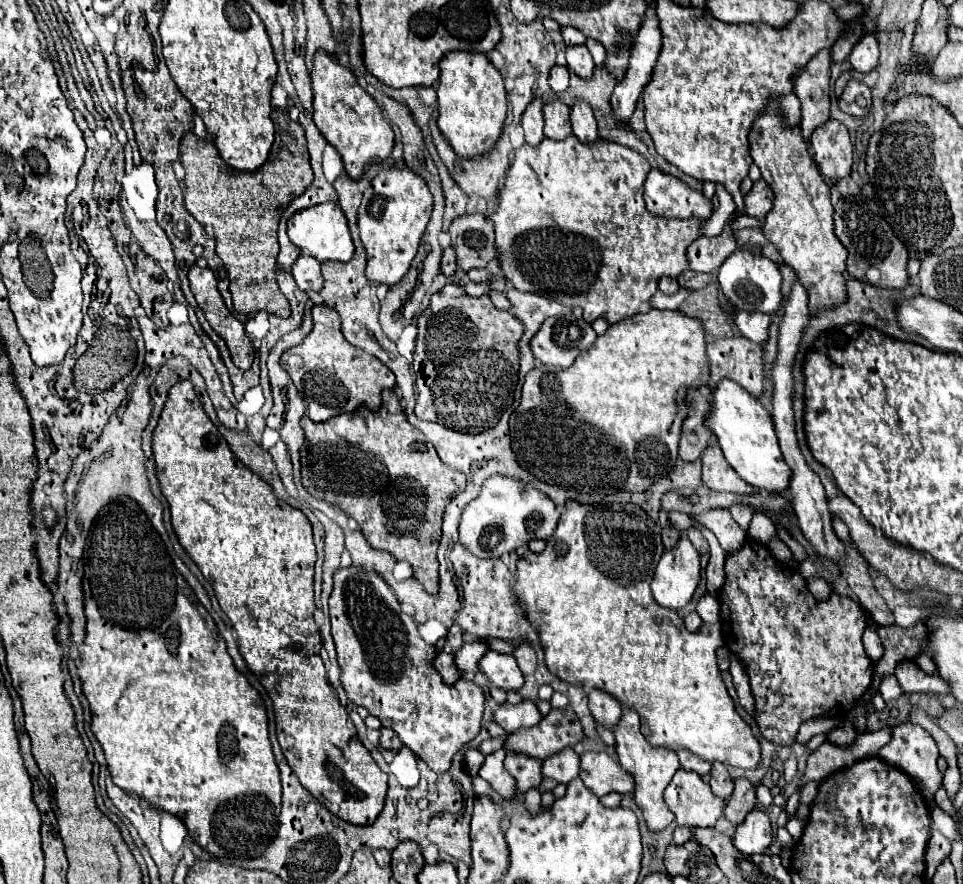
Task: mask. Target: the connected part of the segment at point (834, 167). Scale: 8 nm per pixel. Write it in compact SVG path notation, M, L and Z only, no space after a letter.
M829 120L827 124L819 126L811 136L811 146L815 150L815 162L819 164L825 180L849 176L853 164L853 146L847 128L841 122Z

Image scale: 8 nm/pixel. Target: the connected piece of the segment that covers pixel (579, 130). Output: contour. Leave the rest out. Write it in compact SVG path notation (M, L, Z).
M577 100L571 106L571 126L573 126L573 134L583 142L583 144L591 144L597 140L597 122L593 116L591 106L585 100Z

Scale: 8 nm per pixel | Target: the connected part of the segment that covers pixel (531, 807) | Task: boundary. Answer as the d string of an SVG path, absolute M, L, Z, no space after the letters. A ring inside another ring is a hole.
M531 788L525 792L525 804L531 816L537 816L537 812L541 812L541 794L537 788Z

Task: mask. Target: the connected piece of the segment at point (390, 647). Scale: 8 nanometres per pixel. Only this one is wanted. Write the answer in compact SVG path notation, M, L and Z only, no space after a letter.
M339 568L333 574L329 614L347 698L395 730L401 742L433 772L447 772L453 756L481 730L483 688L467 678L453 686L441 680L433 666L437 656L433 644L419 636L415 620L401 610L399 600L375 570Z

